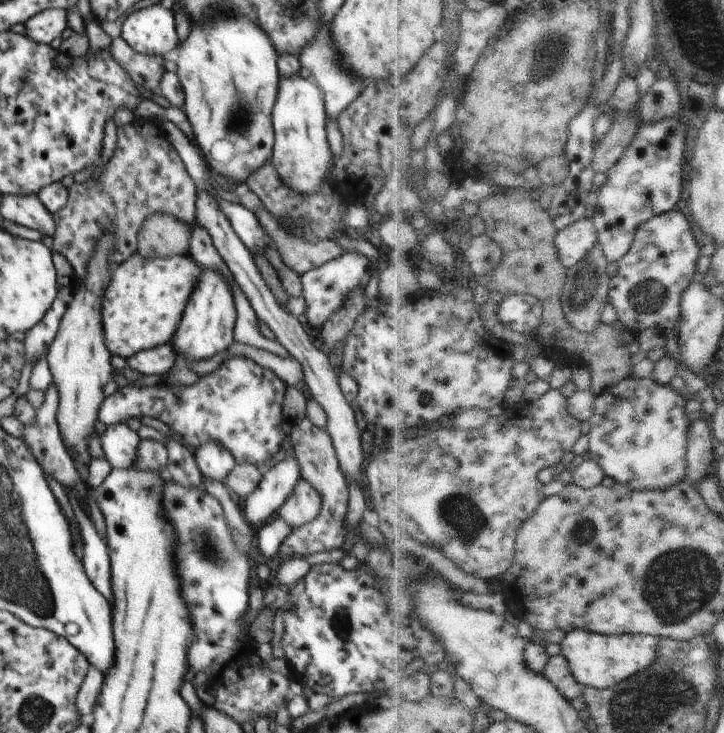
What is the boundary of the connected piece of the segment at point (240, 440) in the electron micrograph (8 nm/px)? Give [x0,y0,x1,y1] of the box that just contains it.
[97,358,289,466]

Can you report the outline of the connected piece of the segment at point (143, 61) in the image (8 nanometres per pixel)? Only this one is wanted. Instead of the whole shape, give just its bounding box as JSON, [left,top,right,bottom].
[110,36,166,92]

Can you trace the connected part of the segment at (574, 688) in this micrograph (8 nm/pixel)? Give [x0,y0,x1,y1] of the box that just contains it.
[544,654,588,701]

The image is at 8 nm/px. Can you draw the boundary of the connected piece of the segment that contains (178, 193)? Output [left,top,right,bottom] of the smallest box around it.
[52,118,290,356]

